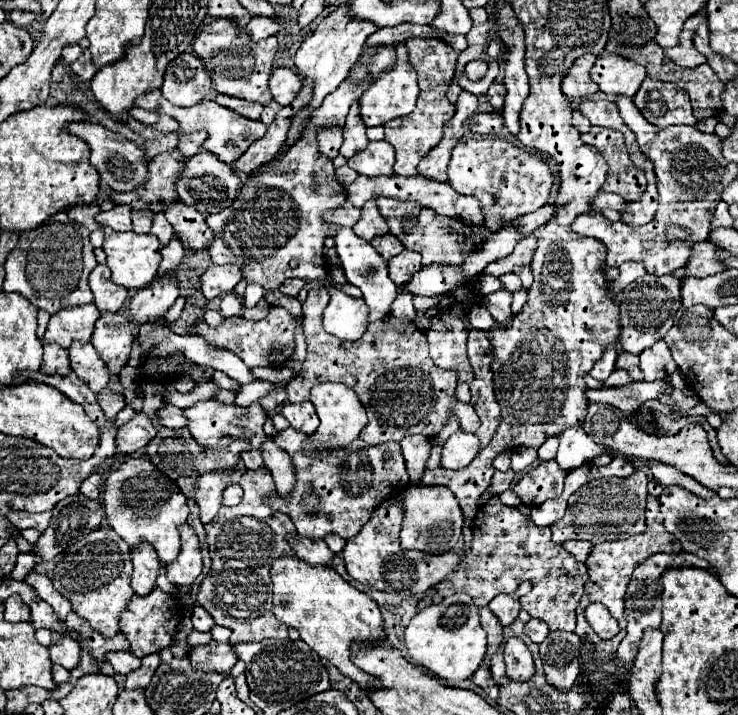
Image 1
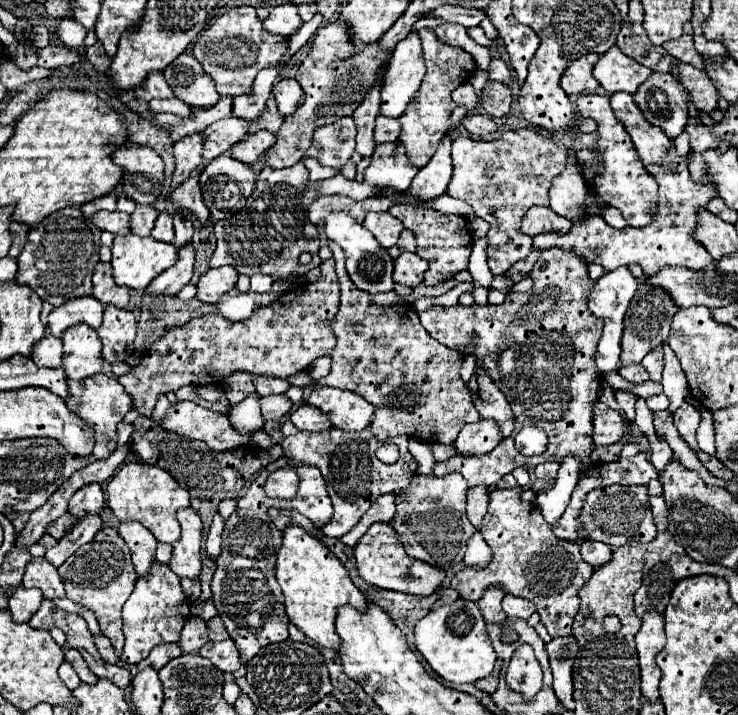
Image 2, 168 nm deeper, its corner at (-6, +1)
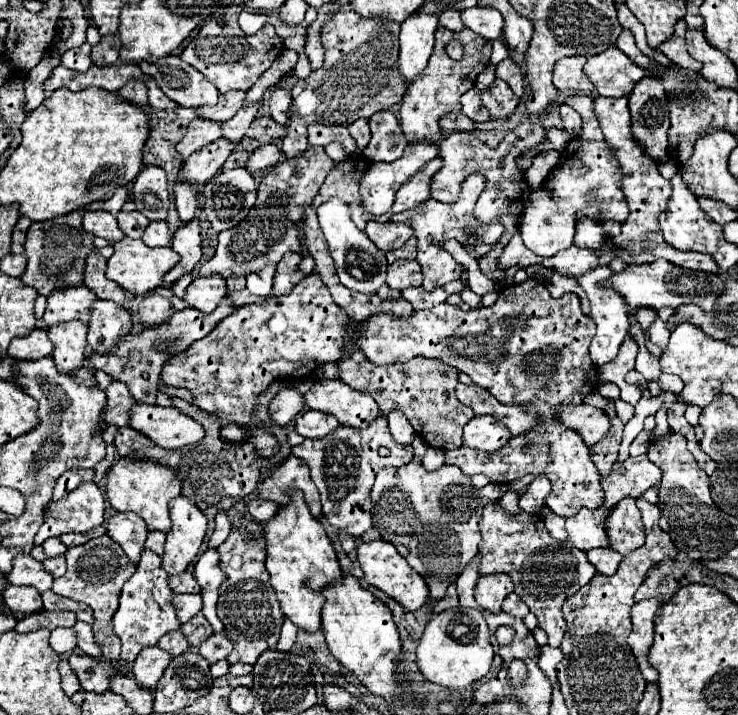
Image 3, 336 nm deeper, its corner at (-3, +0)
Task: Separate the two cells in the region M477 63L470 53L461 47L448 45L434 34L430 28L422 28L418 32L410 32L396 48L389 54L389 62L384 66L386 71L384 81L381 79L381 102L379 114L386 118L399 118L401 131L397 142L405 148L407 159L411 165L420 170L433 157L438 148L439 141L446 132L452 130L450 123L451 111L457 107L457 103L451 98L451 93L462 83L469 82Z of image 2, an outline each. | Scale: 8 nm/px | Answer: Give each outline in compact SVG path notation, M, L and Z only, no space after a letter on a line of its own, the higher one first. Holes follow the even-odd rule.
M422 28L417 34L421 39L427 71L419 91L399 117L401 131L397 142L404 146L411 165L420 170L433 157L444 134L452 130L450 114L457 103L451 98L451 93L462 83L469 82L477 63L461 47L453 47L440 41L430 28Z
M410 32L402 41L399 41L396 48L389 54L389 62L384 66L386 71L384 81L381 79L381 102L379 114L386 118L399 118L406 111L412 98L419 91L424 75L426 75L425 60L421 39L417 32Z

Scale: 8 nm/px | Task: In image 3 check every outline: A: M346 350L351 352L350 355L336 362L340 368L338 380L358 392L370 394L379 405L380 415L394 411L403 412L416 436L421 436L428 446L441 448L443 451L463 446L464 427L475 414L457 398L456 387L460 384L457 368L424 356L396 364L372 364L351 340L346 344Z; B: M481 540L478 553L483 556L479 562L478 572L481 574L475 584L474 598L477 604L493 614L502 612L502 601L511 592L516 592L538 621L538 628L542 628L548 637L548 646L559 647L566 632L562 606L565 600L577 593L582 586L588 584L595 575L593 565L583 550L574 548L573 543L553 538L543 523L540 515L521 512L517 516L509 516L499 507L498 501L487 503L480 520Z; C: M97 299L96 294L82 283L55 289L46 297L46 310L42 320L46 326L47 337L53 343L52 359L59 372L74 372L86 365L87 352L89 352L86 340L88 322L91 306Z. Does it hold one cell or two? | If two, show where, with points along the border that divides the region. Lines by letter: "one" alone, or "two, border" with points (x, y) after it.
A: one
B: two, border (481, 575), (497, 572), (506, 573), (513, 582), (514, 591)
C: two, border (87, 323), (80, 320), (56, 321), (46, 327)

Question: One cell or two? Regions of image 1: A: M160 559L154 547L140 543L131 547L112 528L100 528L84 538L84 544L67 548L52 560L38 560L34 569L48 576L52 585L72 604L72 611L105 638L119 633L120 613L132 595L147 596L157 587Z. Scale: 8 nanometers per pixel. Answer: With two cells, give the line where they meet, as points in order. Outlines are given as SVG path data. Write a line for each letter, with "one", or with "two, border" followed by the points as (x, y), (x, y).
A: two, border (130, 546), (129, 556), (132, 563), (130, 584), (135, 592)

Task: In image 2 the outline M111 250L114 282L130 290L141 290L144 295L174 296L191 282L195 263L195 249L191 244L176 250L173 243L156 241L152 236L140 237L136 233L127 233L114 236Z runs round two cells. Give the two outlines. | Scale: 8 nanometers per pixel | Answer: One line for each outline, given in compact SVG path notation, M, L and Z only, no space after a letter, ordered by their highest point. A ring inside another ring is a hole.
M136 233L114 236L111 250L114 282L128 287L130 290L138 289L142 292L150 286L150 283L157 278L157 275L172 267L177 260L177 250L173 243L156 241L152 236L140 237Z
M187 244L177 250L177 260L172 267L163 271L153 279L150 286L143 291L144 295L177 295L193 276L193 266L195 263L195 249L193 245Z

